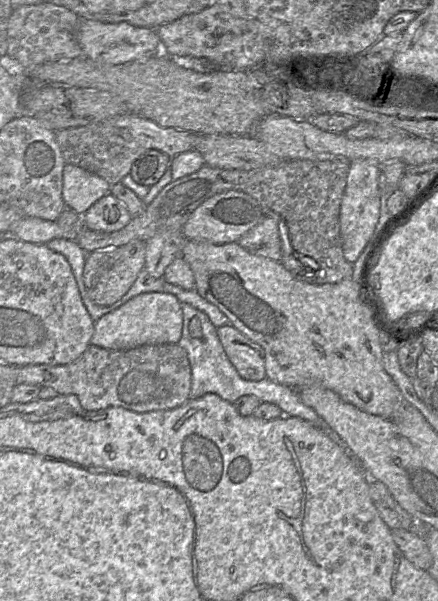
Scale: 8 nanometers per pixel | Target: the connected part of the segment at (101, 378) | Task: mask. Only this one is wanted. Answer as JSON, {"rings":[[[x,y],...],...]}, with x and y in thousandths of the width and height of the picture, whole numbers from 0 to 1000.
{"rings":[[[205,572],[167,602],[146,607],[57,607],[41,614],[39,637],[116,644],[139,657],[171,657],[201,684],[256,676],[329,687],[402,679],[434,662],[436,611],[427,586],[402,572],[338,572],[285,582],[249,582]]]}

